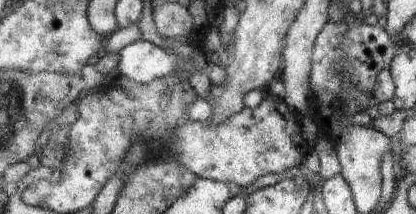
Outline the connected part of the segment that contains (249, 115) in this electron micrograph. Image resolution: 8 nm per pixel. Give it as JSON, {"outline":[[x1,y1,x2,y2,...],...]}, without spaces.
{"outline":[[265,90,265,92,262,105,258,105,256,109,246,108,230,119,226,119,224,123,206,125,205,122,192,122,174,129,174,139,178,141,177,145,179,146,178,153,176,153,178,163,197,174,198,178,234,182,244,190,262,175,284,173,292,167,302,165,305,153,311,147,308,141,304,139,301,120,296,119,296,115,290,111,290,107,286,105,284,98,271,94,269,90]]}

